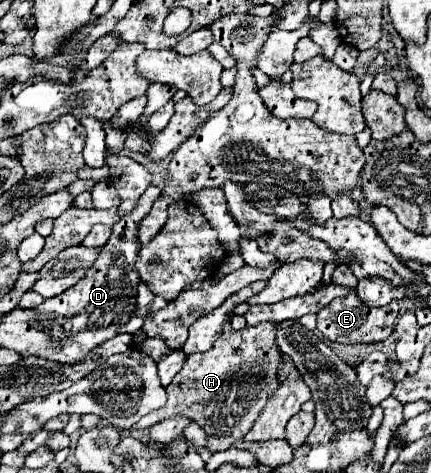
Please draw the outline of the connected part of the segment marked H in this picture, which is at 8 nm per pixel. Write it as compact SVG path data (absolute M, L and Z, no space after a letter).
M227 317L225 329L215 345L205 353L189 355L183 369L173 377L167 387L167 405L145 415L133 431L147 429L171 415L185 415L209 431L207 449L211 453L229 449L235 439L245 437L245 433L255 425L267 399L279 387L277 373L283 365L283 353L275 341L277 327L277 323L259 323L235 331L231 327L231 317Z

